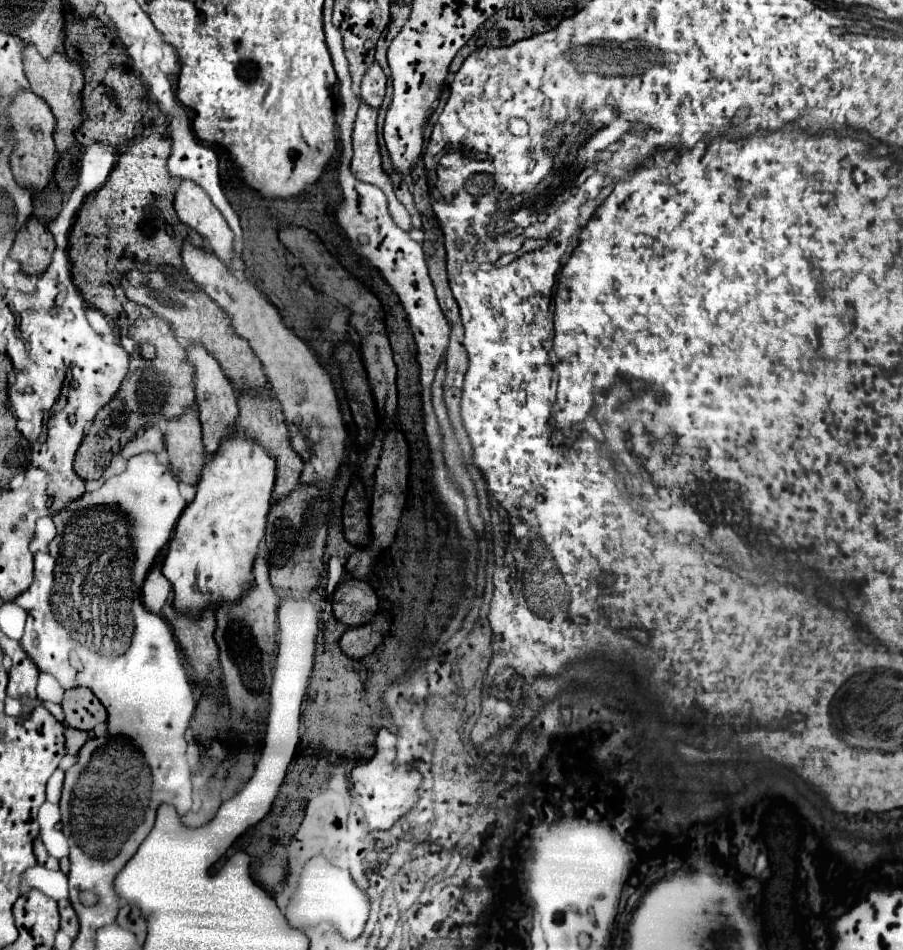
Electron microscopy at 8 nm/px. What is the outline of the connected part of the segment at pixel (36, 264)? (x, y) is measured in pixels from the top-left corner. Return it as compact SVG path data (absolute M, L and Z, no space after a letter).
M29 217L29 221L19 229L15 237L11 257L19 261L23 273L39 275L49 267L53 251L55 239L47 225L41 223L37 217Z

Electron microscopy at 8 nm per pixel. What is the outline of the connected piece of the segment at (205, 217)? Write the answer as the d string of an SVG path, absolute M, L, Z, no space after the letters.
M181 181L175 193L175 211L179 219L197 229L197 233L209 243L211 251L225 263L233 257L233 231L223 219L221 211L209 201L205 189L195 181Z

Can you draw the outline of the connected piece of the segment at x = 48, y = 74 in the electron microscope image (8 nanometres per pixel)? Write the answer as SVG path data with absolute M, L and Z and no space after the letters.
M23 45L23 69L25 69L25 77L29 81L29 87L33 93L41 95L47 105L51 107L53 115L55 115L55 145L59 151L65 151L73 141L73 133L75 129L81 125L81 89L83 89L83 71L81 67L71 61L65 53L53 53L51 57L41 57L41 53L37 53L37 49L33 49L33 45Z

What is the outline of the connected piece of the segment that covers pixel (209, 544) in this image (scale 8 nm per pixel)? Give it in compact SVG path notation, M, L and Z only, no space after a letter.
M233 427L229 439L225 437L221 449L205 463L197 495L179 517L163 561L163 575L173 585L177 609L199 613L219 601L239 601L253 579L251 567L265 535L273 485L275 459L263 445Z

